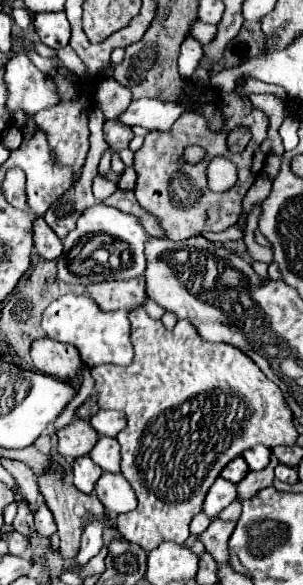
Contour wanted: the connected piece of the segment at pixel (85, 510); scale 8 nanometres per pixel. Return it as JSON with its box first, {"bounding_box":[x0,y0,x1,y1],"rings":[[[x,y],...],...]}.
{"bounding_box":[39,468,107,556],"rings":[[[53,468],[47,474],[43,474],[39,478],[39,490],[45,498],[47,508],[53,512],[57,528],[59,528],[59,540],[61,540],[61,552],[65,556],[73,556],[79,550],[79,538],[85,530],[85,526],[93,520],[93,518],[107,518],[103,504],[99,502],[99,498],[95,494],[81,494],[63,474],[63,468]]]}

